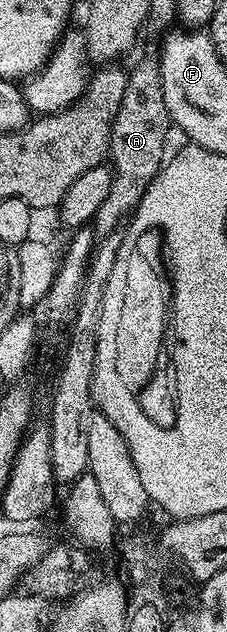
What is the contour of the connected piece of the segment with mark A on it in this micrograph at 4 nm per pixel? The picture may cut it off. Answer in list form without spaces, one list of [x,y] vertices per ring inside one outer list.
[[[152,54],[140,59],[134,68],[129,69],[125,95],[112,123],[109,157],[111,161],[114,160],[113,176],[110,193],[92,221],[93,233],[97,237],[115,233],[119,225],[123,225],[140,205],[146,188],[165,161],[169,132],[172,132],[172,125],[165,93],[162,92],[160,61],[157,55]]]

